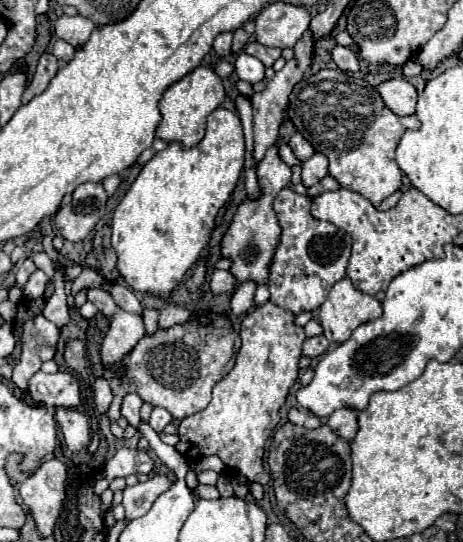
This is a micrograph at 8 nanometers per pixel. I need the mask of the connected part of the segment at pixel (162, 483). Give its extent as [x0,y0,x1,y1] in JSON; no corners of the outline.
[122,475,172,519]

